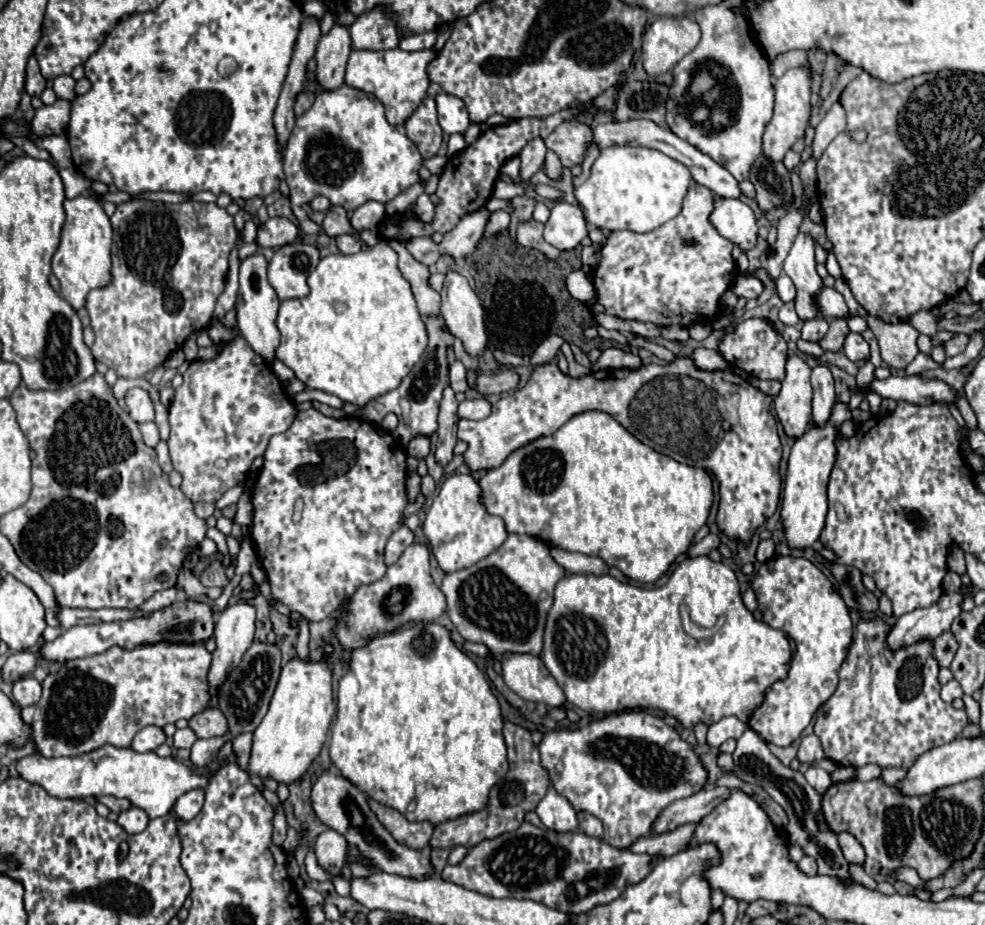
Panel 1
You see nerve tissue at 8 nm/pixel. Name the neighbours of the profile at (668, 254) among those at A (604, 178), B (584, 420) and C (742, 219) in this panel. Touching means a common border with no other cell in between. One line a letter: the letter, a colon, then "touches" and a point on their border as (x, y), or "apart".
A: touches (658, 226)
B: apart
C: touches (714, 226)

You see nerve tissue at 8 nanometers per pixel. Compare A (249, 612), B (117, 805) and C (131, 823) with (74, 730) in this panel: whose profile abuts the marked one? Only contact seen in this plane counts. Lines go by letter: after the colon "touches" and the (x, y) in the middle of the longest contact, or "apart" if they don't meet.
A: touches (208, 680)
B: apart
C: apart

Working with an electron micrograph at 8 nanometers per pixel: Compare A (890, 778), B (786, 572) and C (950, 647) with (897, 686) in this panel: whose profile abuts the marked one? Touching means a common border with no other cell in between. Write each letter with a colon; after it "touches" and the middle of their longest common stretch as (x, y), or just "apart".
A: touches (895, 767)
B: touches (839, 670)
C: touches (934, 656)

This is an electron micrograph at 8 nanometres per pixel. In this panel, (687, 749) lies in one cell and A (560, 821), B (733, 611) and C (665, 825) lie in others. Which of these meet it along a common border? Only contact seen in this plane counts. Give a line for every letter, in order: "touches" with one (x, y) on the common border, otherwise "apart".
A: touches (564, 797)
B: touches (651, 710)
C: touches (672, 804)

